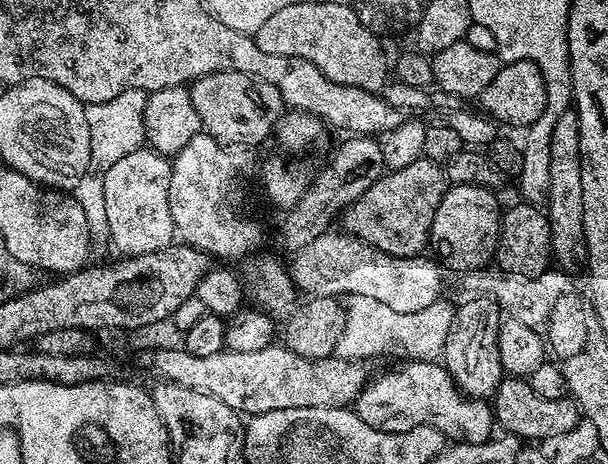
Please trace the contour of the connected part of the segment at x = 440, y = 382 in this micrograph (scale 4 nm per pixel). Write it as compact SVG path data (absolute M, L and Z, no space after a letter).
M407 360L404 366L396 370L387 370L383 375L372 377L363 387L358 398L353 403L356 414L378 430L385 432L405 432L418 426L432 426L443 434L447 440L462 440L464 442L486 442L493 434L493 410L484 399L473 398L463 393L455 385L447 367L435 360Z

